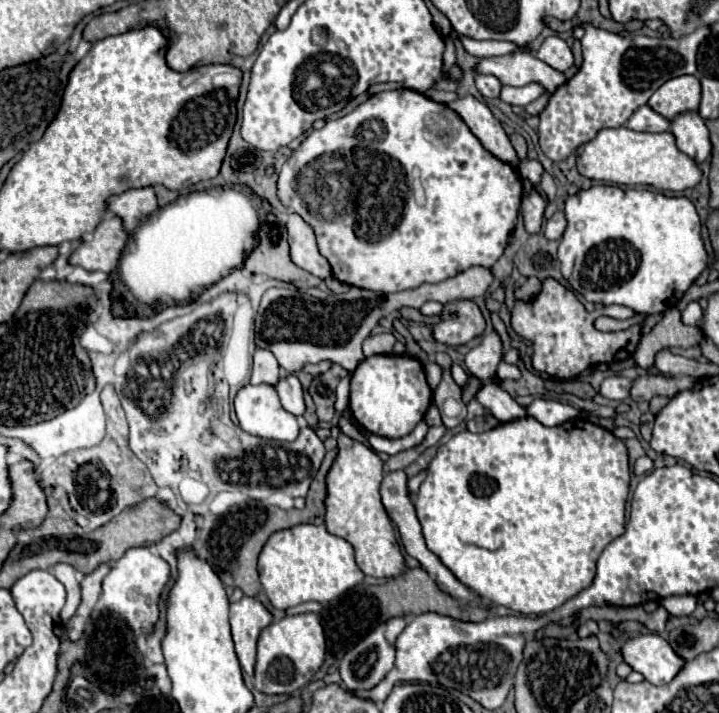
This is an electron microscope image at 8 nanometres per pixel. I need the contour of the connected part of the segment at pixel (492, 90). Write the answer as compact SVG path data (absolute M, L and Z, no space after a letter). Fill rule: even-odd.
M477 74L477 76L475 76L475 84L477 84L477 90L479 90L485 98L497 98L497 96L499 96L501 82L499 82L495 76Z

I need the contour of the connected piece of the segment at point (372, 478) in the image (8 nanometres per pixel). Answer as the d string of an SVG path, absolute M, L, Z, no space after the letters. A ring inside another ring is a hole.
M345 434L337 438L337 456L325 476L325 528L345 538L355 548L355 560L363 574L397 576L403 572L403 556L399 552L391 520L381 504L379 484L383 478L383 462L375 450Z

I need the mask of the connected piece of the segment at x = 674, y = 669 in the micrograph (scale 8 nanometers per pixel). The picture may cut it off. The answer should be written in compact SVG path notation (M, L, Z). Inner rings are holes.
M659 634L635 636L625 640L625 644L621 646L621 656L625 664L643 674L647 682L657 686L671 682L683 666L683 660Z

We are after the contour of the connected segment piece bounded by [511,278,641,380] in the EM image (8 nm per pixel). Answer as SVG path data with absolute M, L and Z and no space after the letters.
M545 278L539 294L533 300L515 302L511 310L511 328L521 338L533 342L531 360L537 372L547 372L549 376L571 380L595 364L619 362L635 354L635 348L641 340L641 326L617 332L601 332L593 326L597 316L631 318L633 314L635 312L627 306L603 306L588 312L571 290L567 290L553 278Z

